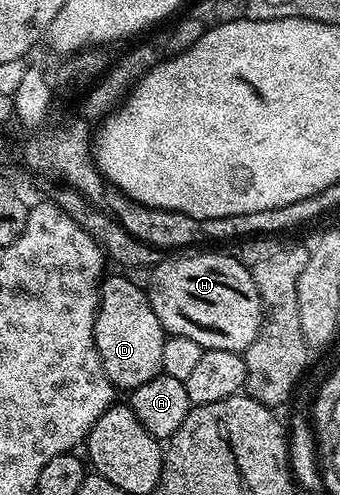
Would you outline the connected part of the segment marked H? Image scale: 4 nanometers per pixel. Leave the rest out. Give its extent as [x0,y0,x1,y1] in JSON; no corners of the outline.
[146,252,263,353]

